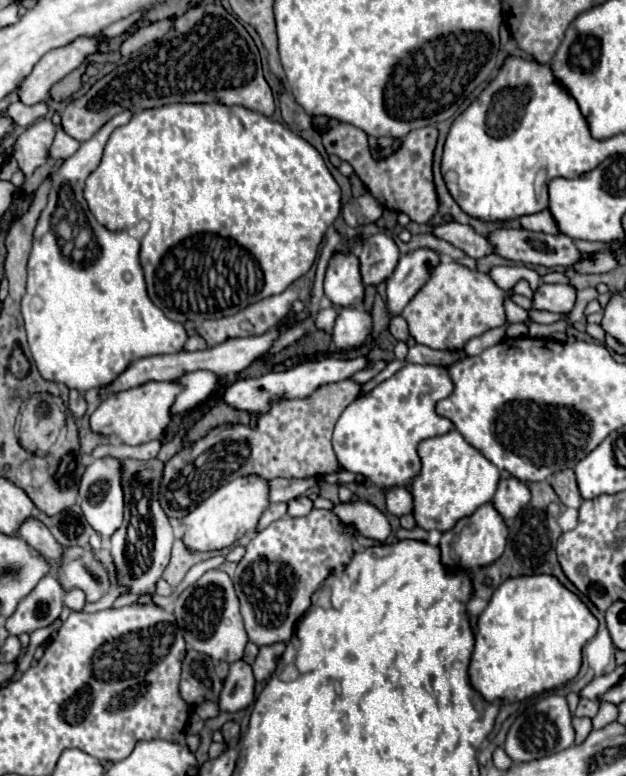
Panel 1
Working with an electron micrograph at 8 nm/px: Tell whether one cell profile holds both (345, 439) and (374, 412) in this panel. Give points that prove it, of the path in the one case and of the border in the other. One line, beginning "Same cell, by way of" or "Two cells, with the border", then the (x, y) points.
Same cell, by way of (350, 439)

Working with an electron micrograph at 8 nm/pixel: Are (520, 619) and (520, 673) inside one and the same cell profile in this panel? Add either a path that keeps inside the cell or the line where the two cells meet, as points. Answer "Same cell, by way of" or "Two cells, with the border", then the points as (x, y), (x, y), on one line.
Same cell, by way of (526, 645)

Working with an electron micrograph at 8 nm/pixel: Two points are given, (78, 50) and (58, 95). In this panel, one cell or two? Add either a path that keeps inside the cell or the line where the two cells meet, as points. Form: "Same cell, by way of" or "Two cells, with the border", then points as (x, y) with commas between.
Two cells, with the border (50, 98), (49, 93), (54, 84), (57, 84), (72, 70), (76, 70), (81, 65), (86, 64)

